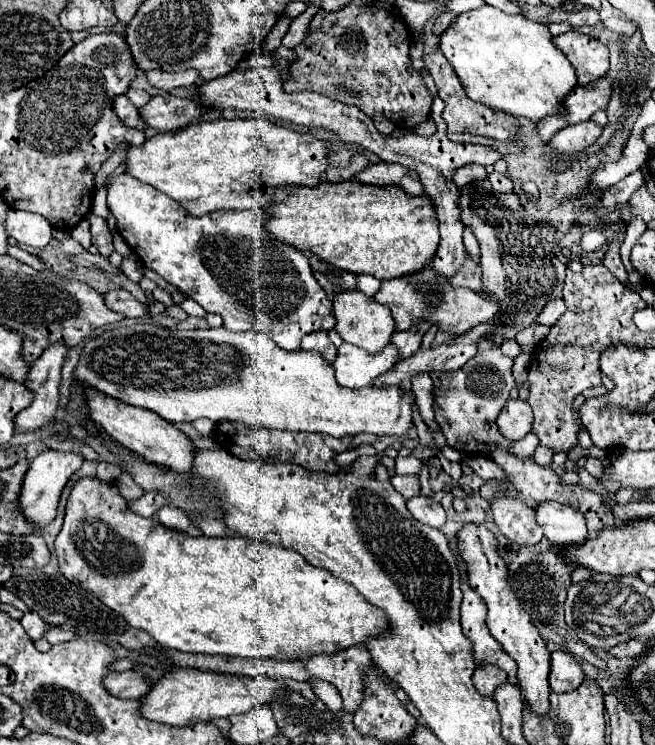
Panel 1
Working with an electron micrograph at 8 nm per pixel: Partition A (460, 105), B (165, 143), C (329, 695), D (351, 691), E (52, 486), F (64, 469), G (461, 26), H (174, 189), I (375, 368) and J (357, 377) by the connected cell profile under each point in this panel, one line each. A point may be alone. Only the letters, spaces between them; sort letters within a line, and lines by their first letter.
A
B H
C
D
E F
G
I J

